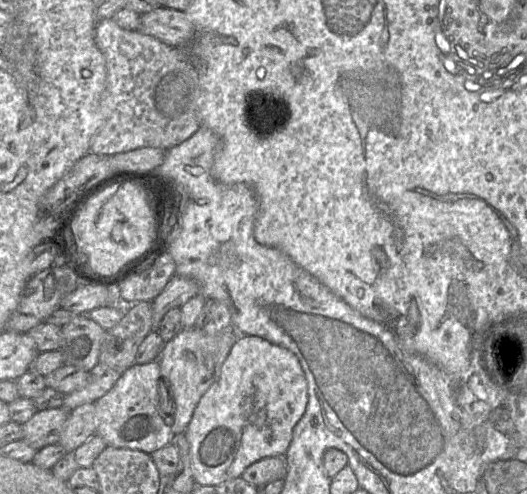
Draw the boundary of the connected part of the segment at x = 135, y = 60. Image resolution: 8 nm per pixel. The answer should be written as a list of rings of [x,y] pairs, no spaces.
[[[113,18],[103,19],[97,23],[95,43],[106,60],[107,81],[102,95],[104,121],[92,137],[90,152],[114,155],[141,147],[167,150],[185,141],[198,130],[198,71],[184,48],[169,46],[138,30],[125,30],[119,27]]]

